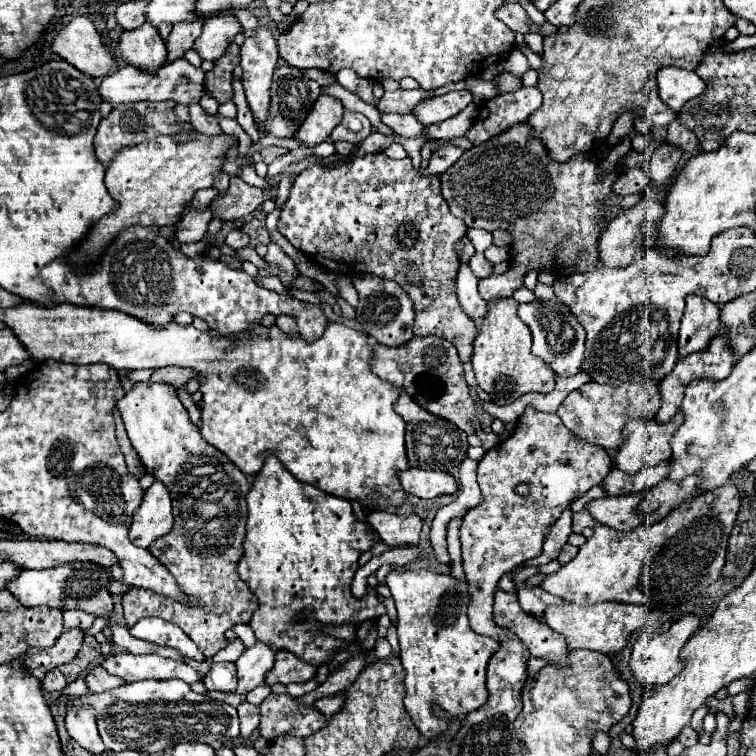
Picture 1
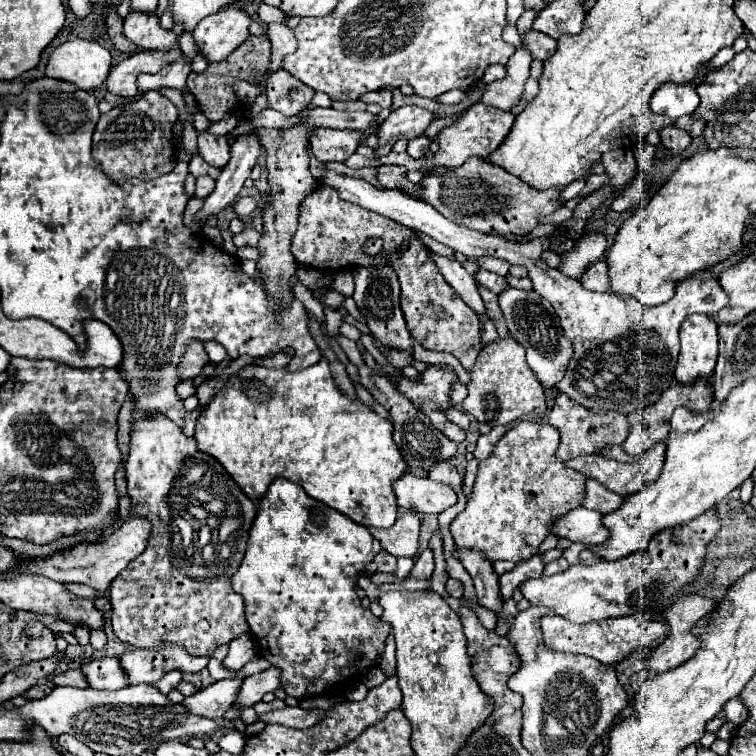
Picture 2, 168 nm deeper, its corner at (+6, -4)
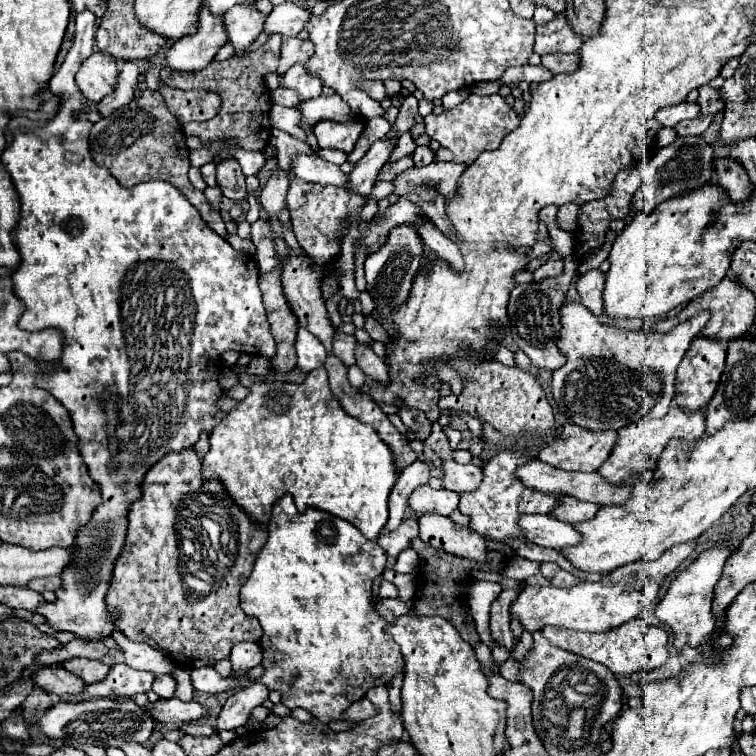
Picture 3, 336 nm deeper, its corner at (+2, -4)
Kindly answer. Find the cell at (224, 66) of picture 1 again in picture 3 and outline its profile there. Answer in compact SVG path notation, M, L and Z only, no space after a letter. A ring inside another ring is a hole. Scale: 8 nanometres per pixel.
M270 36L268 42L256 52L236 54L224 62L212 62L198 72L178 72L168 66L162 68L160 80L166 82L168 86L182 88L182 90L202 88L202 90L212 90L220 94L222 108L212 120L184 124L184 134L198 136L202 146L208 146L212 142L220 144L220 150L216 152L214 162L234 158L230 152L232 146L240 146L244 150L258 150L258 152L262 152L268 146L268 138L270 138L268 112L272 108L272 98L270 98L264 76L278 68L278 58L280 58L280 36Z

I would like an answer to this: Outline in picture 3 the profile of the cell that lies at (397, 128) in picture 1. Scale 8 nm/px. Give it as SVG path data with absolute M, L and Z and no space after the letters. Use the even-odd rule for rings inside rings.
M272 106L270 110L270 124L272 128L284 130L294 138L306 140L306 132L300 126L300 112L296 108L286 108L286 106Z

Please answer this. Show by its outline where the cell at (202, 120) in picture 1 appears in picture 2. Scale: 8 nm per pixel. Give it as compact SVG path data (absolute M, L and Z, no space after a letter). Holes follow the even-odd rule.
M208 130L198 132L198 150L200 150L200 156L212 166L224 168L226 160L230 158L230 146L228 146L226 138L212 136Z

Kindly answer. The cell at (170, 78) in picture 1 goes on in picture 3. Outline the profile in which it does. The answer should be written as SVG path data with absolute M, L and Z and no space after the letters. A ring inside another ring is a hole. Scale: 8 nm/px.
M208 6L200 8L200 26L196 34L180 38L166 56L166 66L182 70L182 72L196 72L210 64L216 52L228 42L226 30L222 26L222 16L216 16L208 10Z

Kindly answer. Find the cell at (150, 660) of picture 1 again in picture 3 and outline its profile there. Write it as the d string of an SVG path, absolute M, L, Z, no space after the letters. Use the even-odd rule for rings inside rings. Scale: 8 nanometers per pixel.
M70 658L62 662L62 668L66 668L68 672L80 676L84 682L96 682L102 680L106 676L106 672L110 670L110 666L106 666L102 660L88 660L88 658Z

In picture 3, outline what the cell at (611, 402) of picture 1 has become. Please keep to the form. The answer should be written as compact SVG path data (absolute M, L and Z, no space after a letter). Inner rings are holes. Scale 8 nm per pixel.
M574 424L562 428L560 438L538 452L538 460L568 472L596 472L610 456L618 432L590 432Z

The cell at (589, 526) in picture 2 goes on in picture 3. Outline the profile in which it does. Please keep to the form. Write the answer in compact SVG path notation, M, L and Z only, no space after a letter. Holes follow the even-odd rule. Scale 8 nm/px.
M524 514L518 518L518 526L524 532L526 540L554 550L574 546L580 538L572 524L554 520L548 514Z

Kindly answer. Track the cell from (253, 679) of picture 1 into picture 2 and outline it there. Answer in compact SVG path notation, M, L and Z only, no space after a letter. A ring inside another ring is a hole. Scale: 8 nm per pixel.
M238 674L214 682L212 686L198 690L194 696L184 698L186 708L190 708L190 712L198 712L200 716L214 716L216 720L220 720L226 714L226 710L236 702L242 682L244 678Z

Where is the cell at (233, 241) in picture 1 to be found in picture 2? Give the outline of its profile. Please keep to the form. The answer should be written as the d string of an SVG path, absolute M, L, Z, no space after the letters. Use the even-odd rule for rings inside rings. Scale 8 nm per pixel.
M246 228L242 230L240 234L234 234L232 236L232 242L236 248L244 248L244 246L258 246L258 240L260 240L260 234L252 228Z

